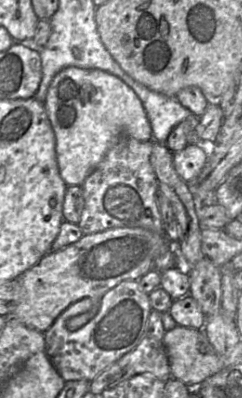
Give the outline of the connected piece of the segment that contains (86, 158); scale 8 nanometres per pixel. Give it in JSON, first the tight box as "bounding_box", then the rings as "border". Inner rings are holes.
{"bounding_box":[44,67,153,186],"border":[[[77,67],[61,70],[50,83],[44,107],[55,135],[59,174],[67,186],[82,186],[122,135],[131,136],[139,141],[153,139],[147,114],[138,96],[121,79],[102,70]]]}

